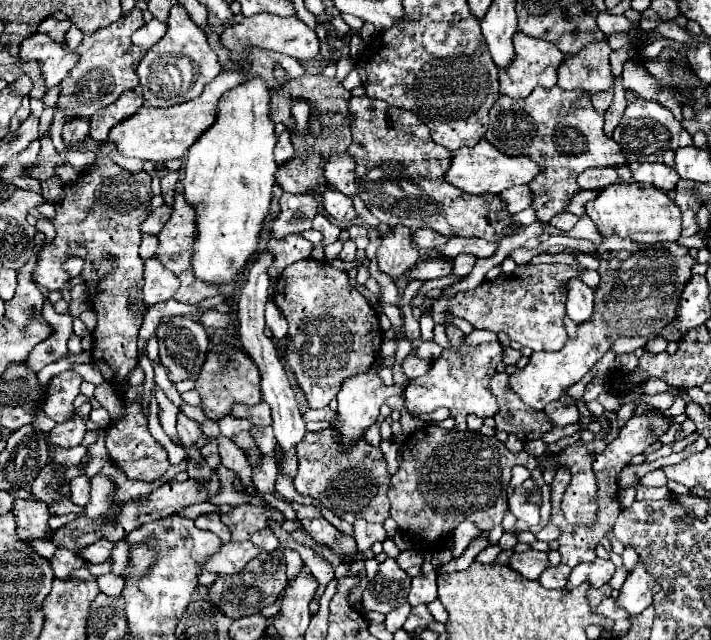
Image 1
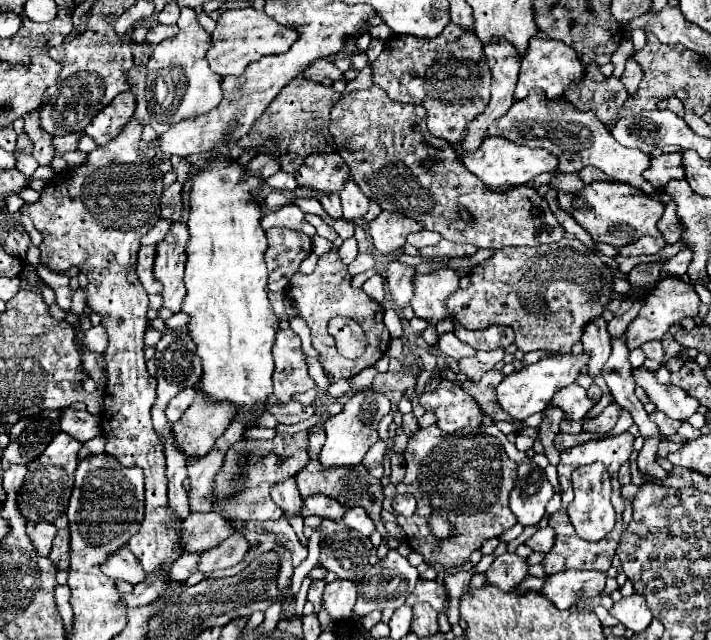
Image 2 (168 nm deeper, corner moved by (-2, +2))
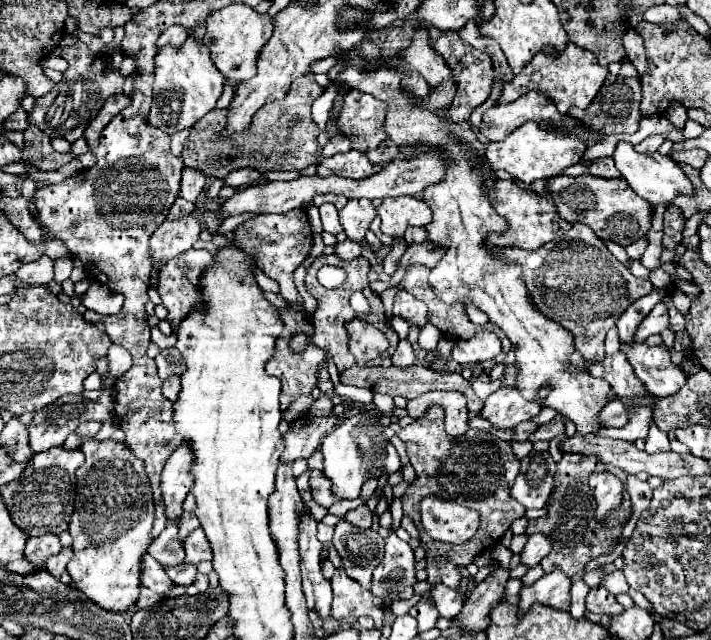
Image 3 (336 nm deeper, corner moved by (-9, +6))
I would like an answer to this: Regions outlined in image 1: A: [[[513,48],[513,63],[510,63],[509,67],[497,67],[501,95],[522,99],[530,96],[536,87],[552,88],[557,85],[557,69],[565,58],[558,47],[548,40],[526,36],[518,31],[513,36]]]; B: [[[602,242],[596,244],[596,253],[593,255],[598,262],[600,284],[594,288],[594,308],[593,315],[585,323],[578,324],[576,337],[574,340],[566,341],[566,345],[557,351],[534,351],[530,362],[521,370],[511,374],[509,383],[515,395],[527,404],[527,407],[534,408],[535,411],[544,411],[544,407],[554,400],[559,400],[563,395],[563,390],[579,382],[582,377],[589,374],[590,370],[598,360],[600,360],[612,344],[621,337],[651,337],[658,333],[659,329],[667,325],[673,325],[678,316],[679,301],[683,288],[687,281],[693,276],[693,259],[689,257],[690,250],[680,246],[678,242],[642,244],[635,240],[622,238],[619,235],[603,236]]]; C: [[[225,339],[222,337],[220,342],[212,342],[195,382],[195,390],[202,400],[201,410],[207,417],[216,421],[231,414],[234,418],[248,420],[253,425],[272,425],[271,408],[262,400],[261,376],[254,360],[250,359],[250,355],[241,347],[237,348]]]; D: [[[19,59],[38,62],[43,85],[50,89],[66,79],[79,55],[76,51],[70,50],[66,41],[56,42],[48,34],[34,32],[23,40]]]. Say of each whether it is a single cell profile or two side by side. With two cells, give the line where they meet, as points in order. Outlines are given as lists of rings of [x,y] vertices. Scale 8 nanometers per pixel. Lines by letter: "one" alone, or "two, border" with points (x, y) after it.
A: one
B: one
C: two, border (262, 401), (253, 405), (237, 403), (230, 411), (231, 413)
D: one

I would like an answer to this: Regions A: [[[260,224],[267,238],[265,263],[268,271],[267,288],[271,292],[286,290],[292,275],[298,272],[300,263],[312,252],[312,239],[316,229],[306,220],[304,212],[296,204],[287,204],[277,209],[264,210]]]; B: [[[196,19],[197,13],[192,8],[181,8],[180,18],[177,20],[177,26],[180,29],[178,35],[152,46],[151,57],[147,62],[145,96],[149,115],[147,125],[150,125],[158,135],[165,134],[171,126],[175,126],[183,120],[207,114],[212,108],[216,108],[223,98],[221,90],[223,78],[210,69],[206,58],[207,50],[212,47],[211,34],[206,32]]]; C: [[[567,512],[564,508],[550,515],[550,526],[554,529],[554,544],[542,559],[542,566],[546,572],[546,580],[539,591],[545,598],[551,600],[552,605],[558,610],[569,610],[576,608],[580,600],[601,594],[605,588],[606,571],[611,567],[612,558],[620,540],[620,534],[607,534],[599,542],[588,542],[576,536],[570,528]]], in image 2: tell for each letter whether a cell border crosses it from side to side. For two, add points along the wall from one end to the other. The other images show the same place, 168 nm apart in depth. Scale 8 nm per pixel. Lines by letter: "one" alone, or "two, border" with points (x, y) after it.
A: two, border (264, 230), (273, 226), (283, 226), (301, 230), (310, 237)
B: one
C: two, border (604, 573), (596, 569), (580, 570), (571, 568), (546, 576)

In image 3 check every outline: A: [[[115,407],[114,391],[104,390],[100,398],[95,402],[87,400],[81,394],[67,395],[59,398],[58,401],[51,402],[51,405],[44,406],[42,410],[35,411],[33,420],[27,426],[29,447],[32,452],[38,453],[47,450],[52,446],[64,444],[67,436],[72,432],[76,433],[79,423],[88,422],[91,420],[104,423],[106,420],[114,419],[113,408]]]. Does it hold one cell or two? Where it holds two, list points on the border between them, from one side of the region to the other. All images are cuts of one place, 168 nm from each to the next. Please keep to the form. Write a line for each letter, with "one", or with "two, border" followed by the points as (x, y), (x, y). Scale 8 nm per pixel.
A: one

